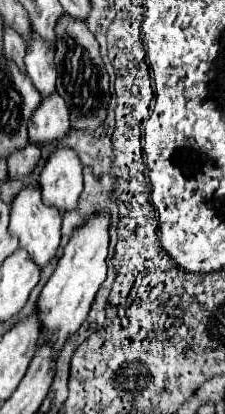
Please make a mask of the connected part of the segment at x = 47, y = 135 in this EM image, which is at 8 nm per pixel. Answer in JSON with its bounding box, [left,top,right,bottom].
[28,94,70,142]

